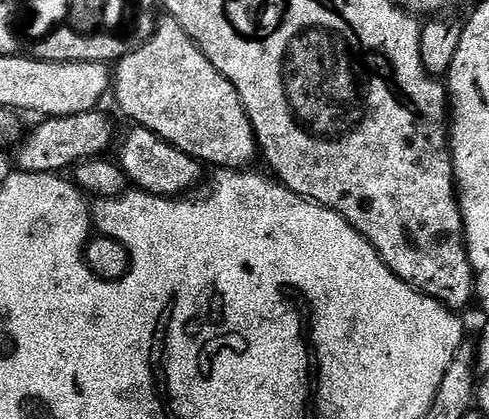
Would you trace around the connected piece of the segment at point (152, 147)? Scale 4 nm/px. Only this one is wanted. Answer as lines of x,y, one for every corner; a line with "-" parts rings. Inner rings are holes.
136,124
128,128
130,130
122,138
120,135
115,158
121,167
121,173
136,189
157,198
179,198
193,192
189,190
195,189
201,182
202,163
187,156
187,152
179,152
179,148
162,142
155,136
155,132
147,128

